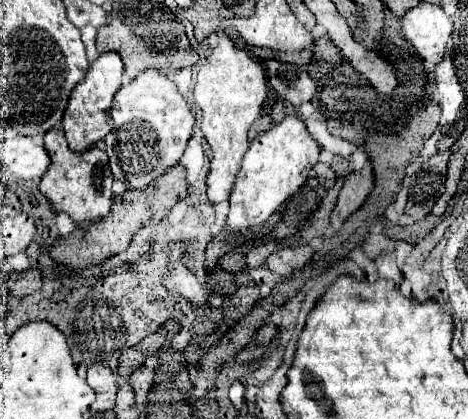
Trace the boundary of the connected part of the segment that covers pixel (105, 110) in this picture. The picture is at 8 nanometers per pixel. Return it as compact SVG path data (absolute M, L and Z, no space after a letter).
M113 51L101 53L89 67L85 79L73 89L69 105L63 113L63 131L69 141L69 149L75 153L83 153L89 147L93 147L97 141L101 141L111 129L113 129L113 119L109 115L113 95L121 87L121 77L123 77L123 63L121 57Z

